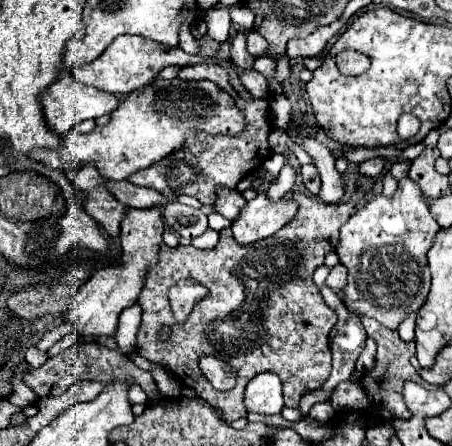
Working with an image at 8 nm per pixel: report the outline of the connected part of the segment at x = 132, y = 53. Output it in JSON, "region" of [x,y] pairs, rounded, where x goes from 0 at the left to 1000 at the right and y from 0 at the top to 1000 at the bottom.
{"region":[[[261,81],[248,90],[248,99],[208,135],[195,139],[168,157],[159,157],[159,166],[168,170],[168,179],[177,188],[190,193],[208,193],[217,202],[235,202],[248,211],[288,211],[296,202],[319,197],[323,188],[332,188],[332,179],[367,148],[381,143],[398,143],[398,148],[414,148],[427,143],[480,143],[478,135],[449,128],[445,123],[420,123],[403,117],[403,108],[385,103],[385,108],[367,108],[350,94],[323,90],[314,81]]]}

